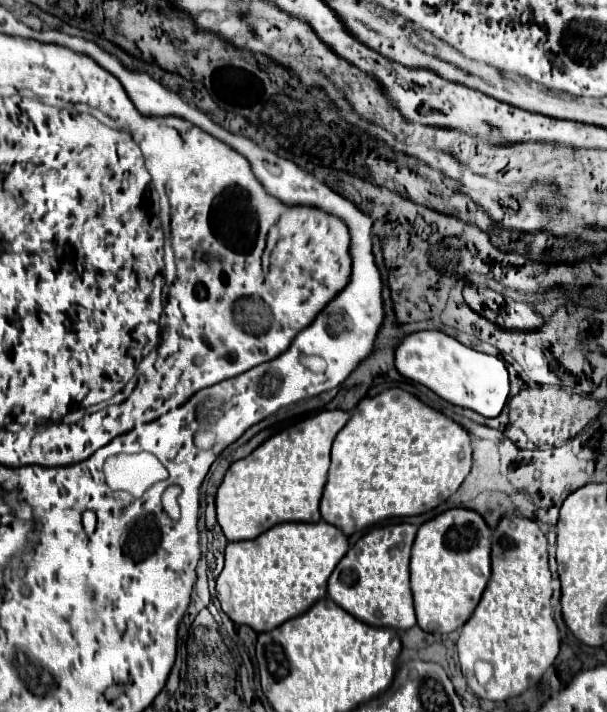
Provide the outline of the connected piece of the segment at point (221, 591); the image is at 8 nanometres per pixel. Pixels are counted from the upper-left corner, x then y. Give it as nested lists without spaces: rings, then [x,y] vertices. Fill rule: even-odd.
[[[319,521],[319,523],[279,523],[269,531],[261,533],[257,539],[229,543],[225,549],[225,567],[217,577],[217,599],[221,609],[231,621],[239,625],[249,625],[257,633],[271,631],[291,617],[305,613],[315,601],[327,595],[327,579],[335,565],[347,553],[349,543],[341,529]]]

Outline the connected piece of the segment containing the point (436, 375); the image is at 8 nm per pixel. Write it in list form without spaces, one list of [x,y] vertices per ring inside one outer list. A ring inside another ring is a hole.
[[[417,331],[407,335],[395,349],[397,371],[417,381],[453,405],[469,407],[485,417],[497,417],[509,395],[509,375],[505,363],[493,355],[461,345],[441,331]]]

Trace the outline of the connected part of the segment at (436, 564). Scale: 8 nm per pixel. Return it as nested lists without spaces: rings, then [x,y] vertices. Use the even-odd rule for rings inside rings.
[[[461,507],[449,509],[419,527],[411,549],[411,591],[417,625],[423,631],[451,633],[471,617],[491,577],[491,535],[493,531],[477,511]]]

